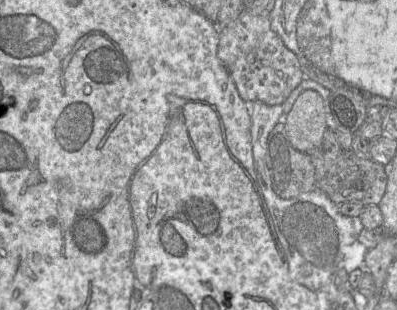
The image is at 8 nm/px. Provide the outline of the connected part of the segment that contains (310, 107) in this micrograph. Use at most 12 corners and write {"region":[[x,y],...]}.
{"region":[[302,92],[283,119],[296,150],[321,149],[327,130],[318,92]]}

